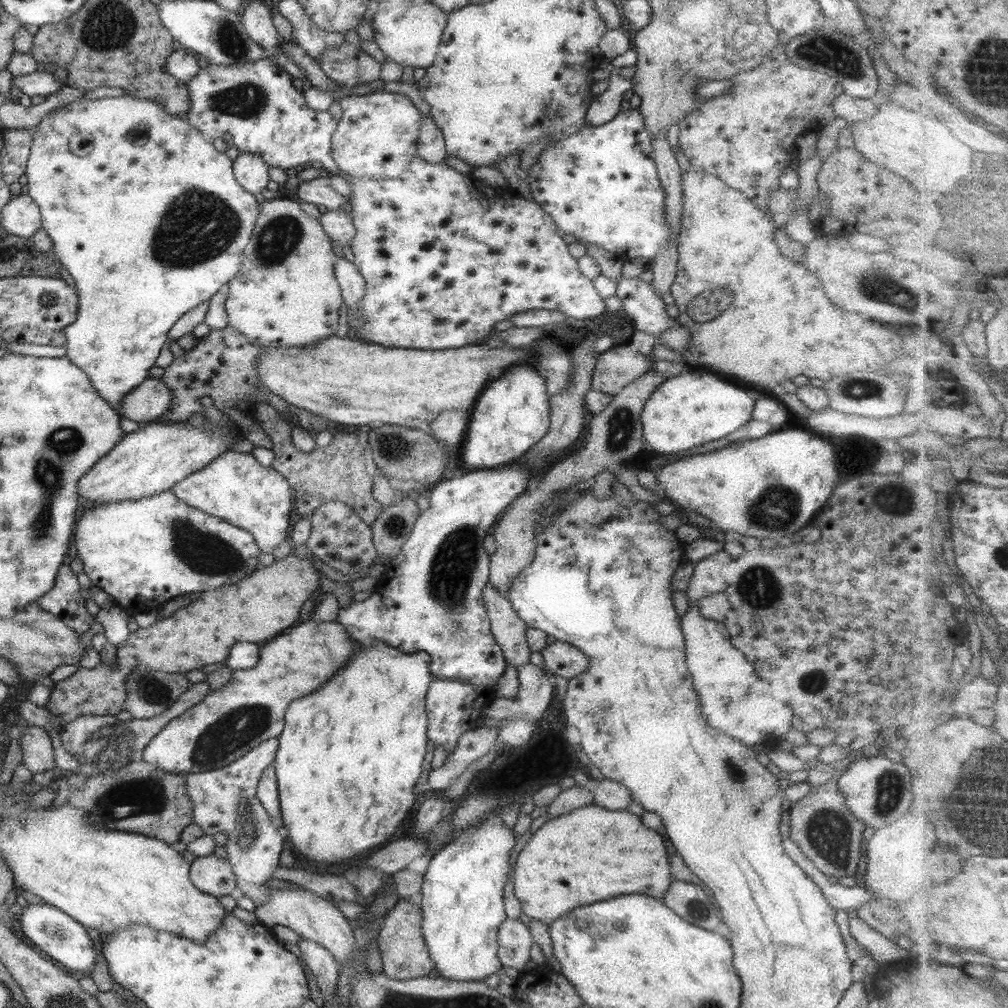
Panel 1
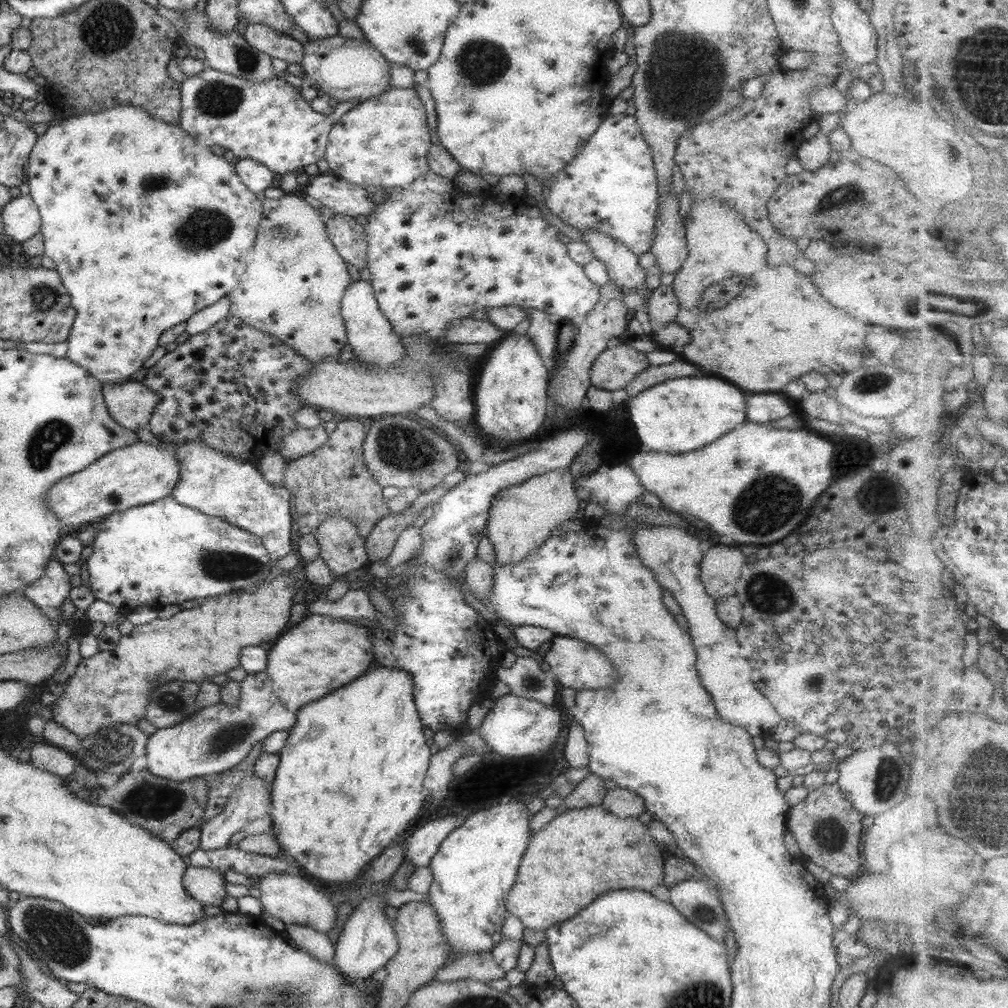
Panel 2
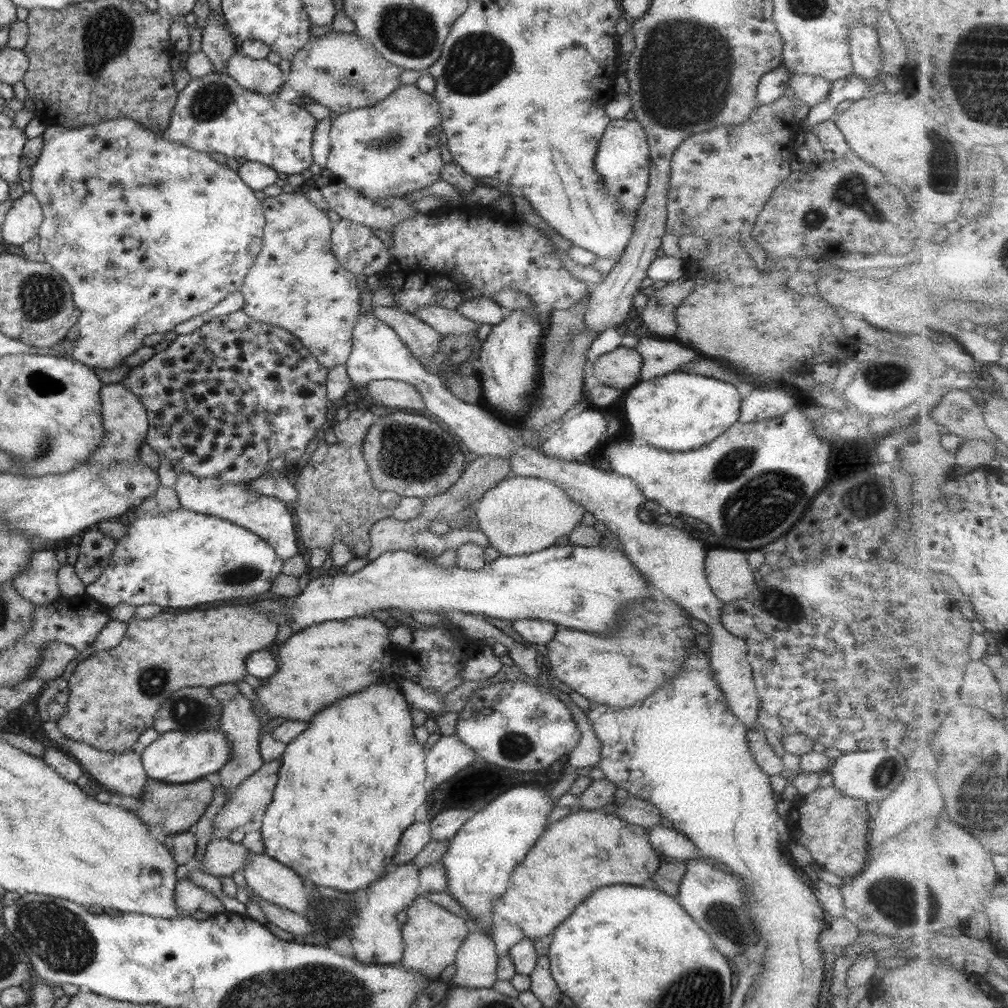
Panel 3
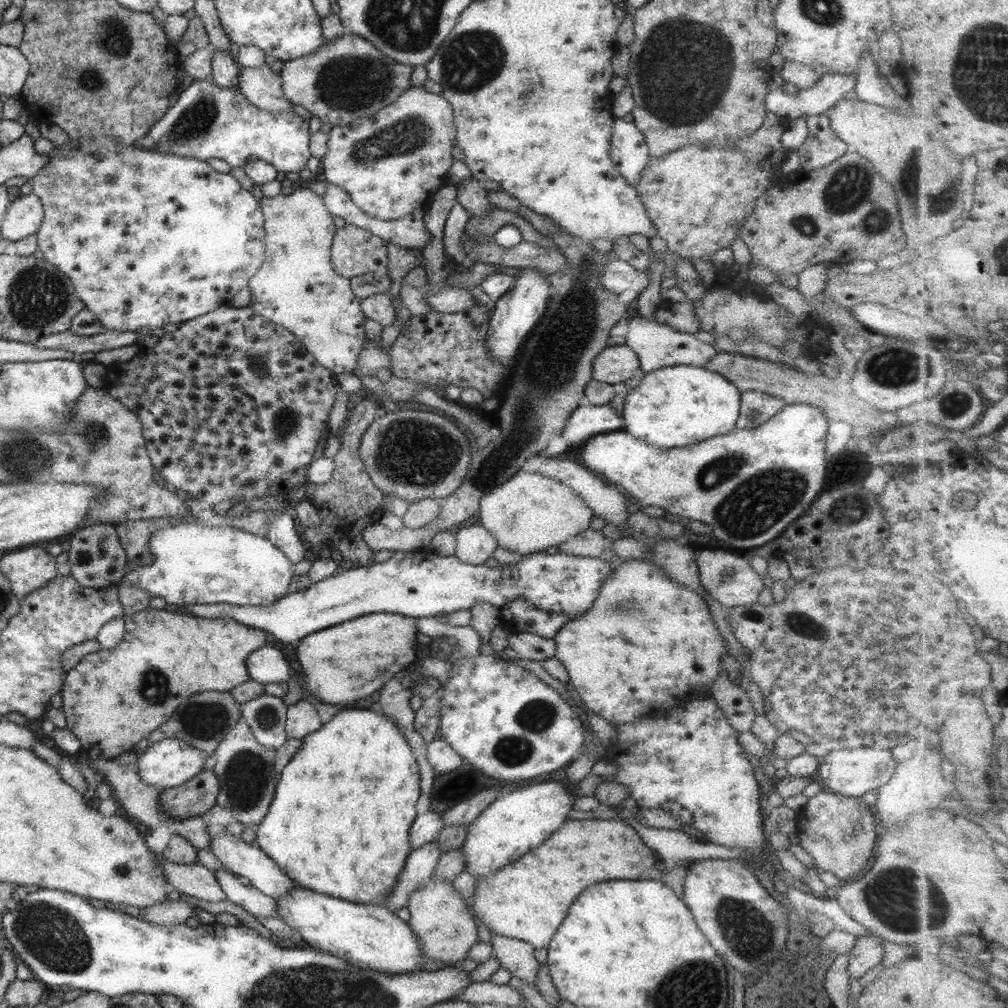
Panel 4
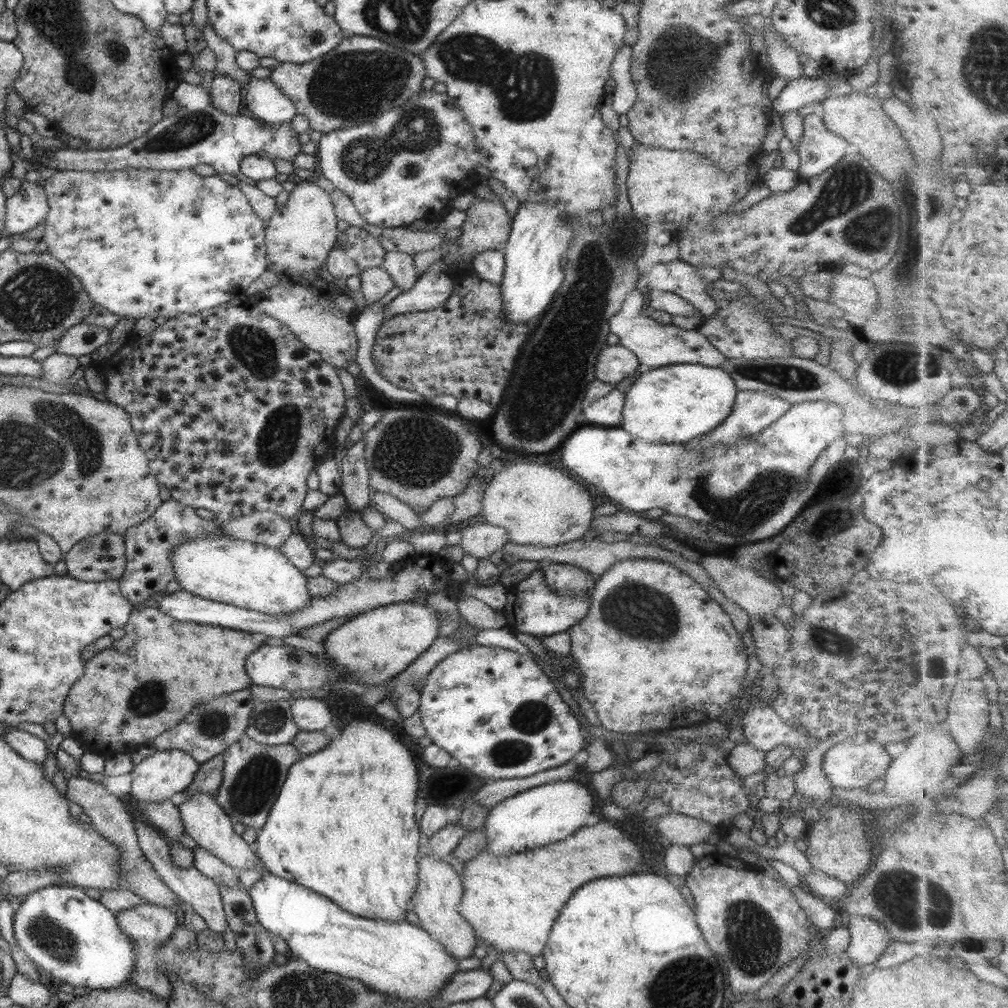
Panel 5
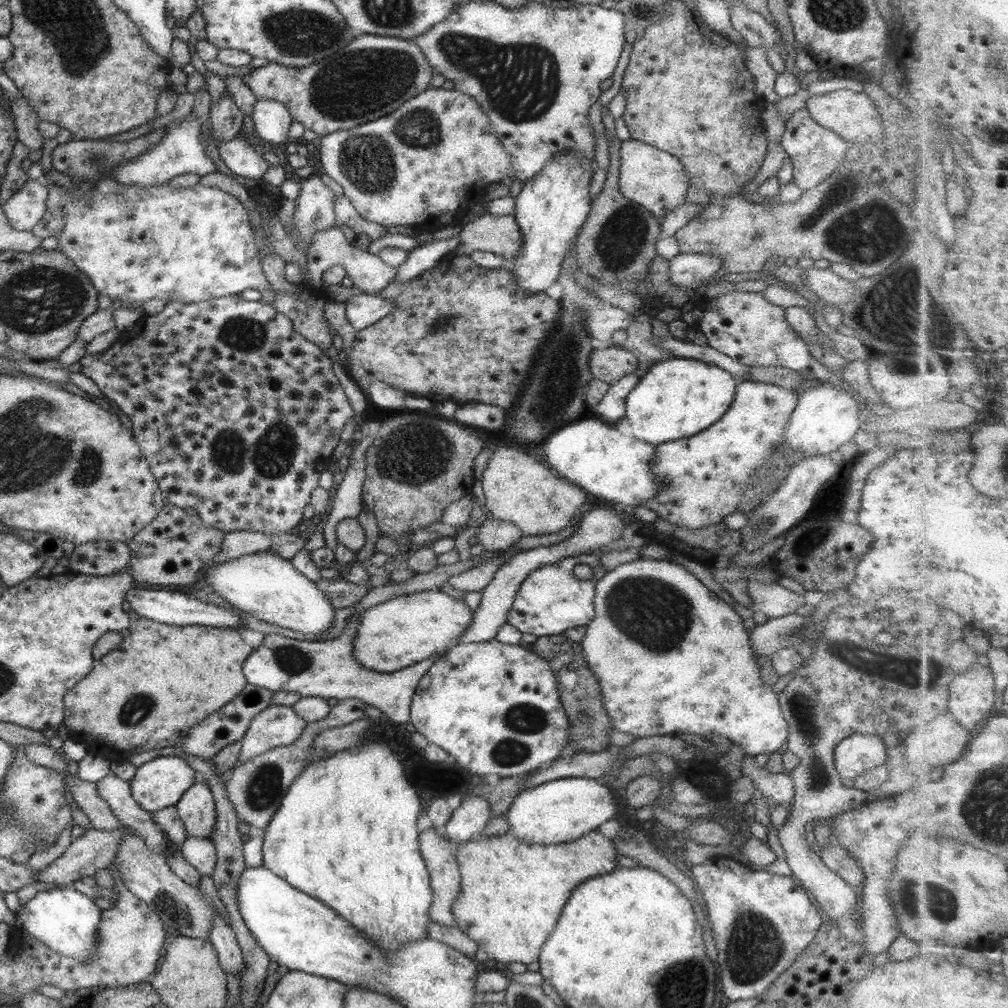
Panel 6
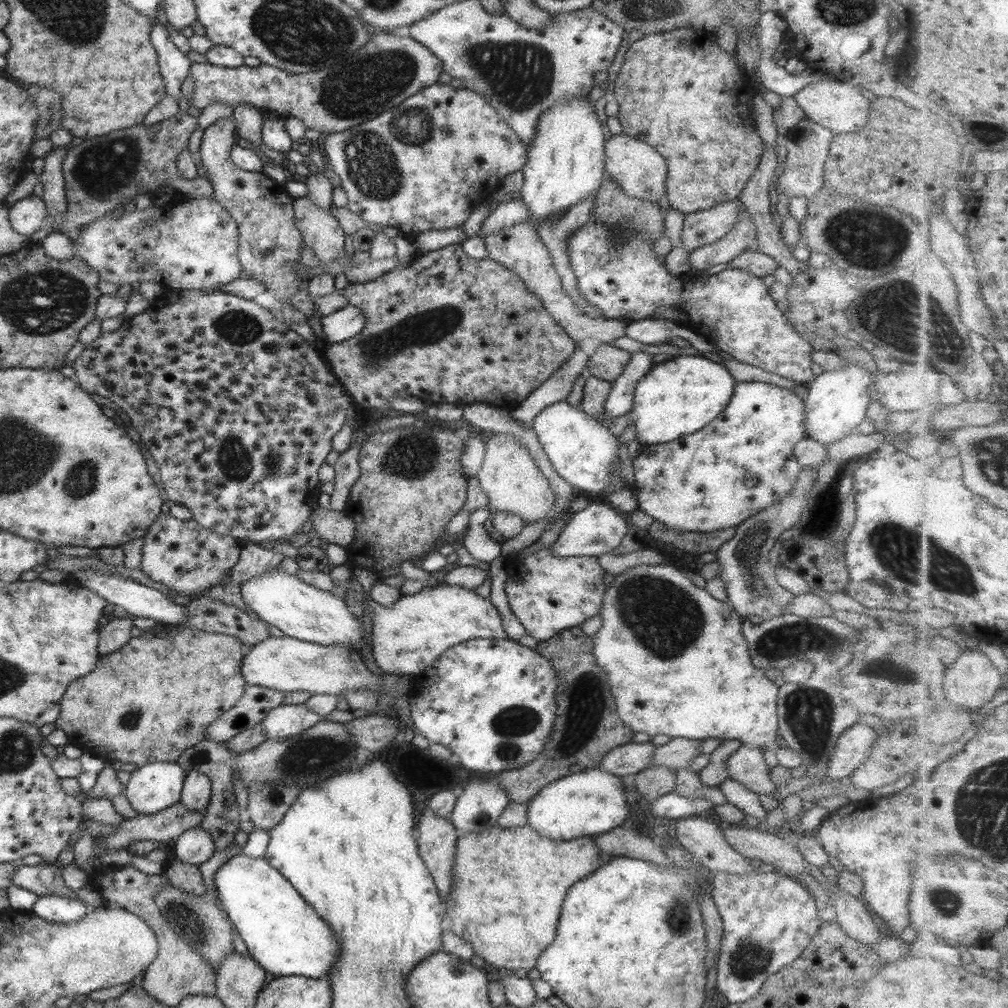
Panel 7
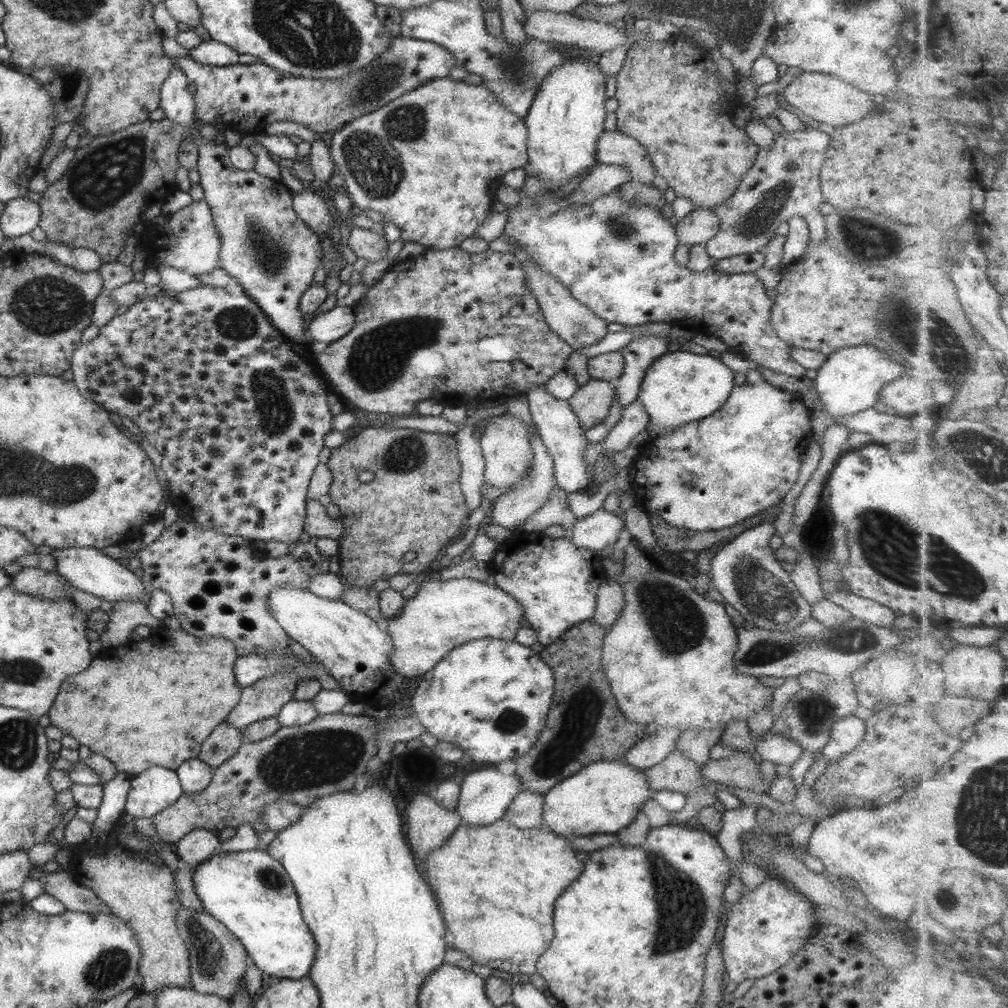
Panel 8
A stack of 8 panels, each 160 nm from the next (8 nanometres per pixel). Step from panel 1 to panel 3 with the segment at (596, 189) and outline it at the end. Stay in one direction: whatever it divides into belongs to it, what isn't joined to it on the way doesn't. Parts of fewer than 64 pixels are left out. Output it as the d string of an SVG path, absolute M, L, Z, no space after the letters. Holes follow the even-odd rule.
M610 119L605 132L599 138L593 170L606 184L604 187L628 213L635 213L645 196L649 180L649 155L646 134L637 121Z

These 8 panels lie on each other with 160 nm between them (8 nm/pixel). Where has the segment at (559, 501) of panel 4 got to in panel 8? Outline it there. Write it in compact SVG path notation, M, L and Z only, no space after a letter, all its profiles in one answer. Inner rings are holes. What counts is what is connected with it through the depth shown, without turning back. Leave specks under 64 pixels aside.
M509 413L493 417L485 426L483 435L478 442L484 458L483 476L485 483L501 489L504 493L509 487L524 479L526 470L531 464L533 453L527 428L521 419L513 417Z

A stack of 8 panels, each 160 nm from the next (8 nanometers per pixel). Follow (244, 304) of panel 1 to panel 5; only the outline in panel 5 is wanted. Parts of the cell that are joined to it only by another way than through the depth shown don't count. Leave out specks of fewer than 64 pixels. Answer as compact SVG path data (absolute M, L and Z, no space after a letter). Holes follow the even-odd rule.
M314 182L295 185L285 203L277 205L269 221L265 223L266 270L270 273L275 272L278 282L269 287L269 290L256 294L254 303L265 314L288 326L288 329L309 350L319 353L325 364L329 364L335 370L346 370L347 362L355 362L356 357L357 344L352 325L355 319L353 303L332 282L327 282L316 274L316 270L323 266L327 253L335 244L338 233L335 223L336 216L330 193L315 185Z

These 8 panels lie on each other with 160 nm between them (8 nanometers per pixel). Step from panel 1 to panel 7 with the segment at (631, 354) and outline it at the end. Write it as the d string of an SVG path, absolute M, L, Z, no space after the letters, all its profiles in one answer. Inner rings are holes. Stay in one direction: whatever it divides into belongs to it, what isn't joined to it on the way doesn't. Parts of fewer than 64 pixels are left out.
M602 343L588 357L586 367L590 376L605 382L615 381L629 362L630 353Z

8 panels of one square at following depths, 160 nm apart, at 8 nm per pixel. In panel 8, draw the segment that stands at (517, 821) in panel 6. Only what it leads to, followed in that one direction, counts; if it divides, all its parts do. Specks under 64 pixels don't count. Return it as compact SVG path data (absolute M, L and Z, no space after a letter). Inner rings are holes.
M623 760L597 761L583 766L575 774L555 783L543 794L542 821L546 831L563 837L587 836L591 834L614 834L615 831L629 826L643 804L651 798L644 771L632 767Z

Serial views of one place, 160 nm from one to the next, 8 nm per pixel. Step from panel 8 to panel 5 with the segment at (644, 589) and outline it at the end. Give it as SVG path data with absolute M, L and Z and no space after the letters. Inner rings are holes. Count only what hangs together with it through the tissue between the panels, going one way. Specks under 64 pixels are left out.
M653 559L618 560L598 578L592 591L588 594L589 606L587 614L575 626L566 632L570 636L570 655L576 662L577 674L582 676L581 688L585 700L593 704L595 714L601 726L611 732L629 734L635 732L666 731L673 728L691 727L716 720L723 714L728 704L735 700L735 694L741 688L741 682L747 670L747 655L741 637L731 623L731 618L721 609L721 606L707 595L707 592L688 575L677 569L671 563ZM753 697L753 701L749 710L745 710L741 717L743 742L764 753L781 745L797 750L813 742L813 739L781 721L771 705L762 704L756 697Z

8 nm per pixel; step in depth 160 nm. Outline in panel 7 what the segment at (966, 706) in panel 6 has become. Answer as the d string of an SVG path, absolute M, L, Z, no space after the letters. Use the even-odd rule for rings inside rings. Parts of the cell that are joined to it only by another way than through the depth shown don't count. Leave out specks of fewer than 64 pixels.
M978 647L971 652L958 655L949 661L949 670L945 674L945 690L949 694L947 700L953 700L961 706L971 708L973 712L987 702L991 702L1005 679Z

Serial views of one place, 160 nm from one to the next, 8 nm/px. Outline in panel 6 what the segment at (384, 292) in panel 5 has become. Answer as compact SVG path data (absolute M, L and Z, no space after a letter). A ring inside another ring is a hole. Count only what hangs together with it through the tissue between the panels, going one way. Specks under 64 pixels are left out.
M336 224L325 228L325 230L318 230L313 234L305 252L308 272L305 277L310 286L318 290L321 288L321 274L335 265L342 266L347 278L351 279L352 286L361 289L365 294L374 294L374 292L381 290L396 276L396 268L394 266L385 264L377 255L362 251L345 241L343 233L341 233L339 226Z

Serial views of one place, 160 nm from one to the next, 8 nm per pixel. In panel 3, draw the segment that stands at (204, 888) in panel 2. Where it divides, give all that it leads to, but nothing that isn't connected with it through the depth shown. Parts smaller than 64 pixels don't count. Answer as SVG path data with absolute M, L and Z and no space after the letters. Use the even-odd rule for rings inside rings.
M182 873L174 887L174 903L179 911L179 917L191 916L195 911L204 912L210 916L224 912L220 900L210 892L193 885Z

